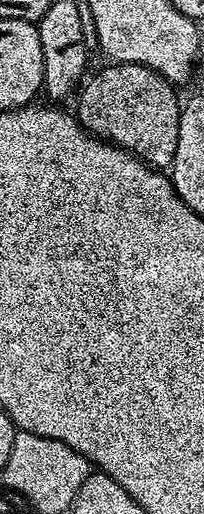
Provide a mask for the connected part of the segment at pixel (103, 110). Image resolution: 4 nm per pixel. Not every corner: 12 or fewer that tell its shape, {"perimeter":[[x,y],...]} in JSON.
{"perimeter":[[104,66],[79,124],[145,164],[177,155],[181,97],[156,69]]}

